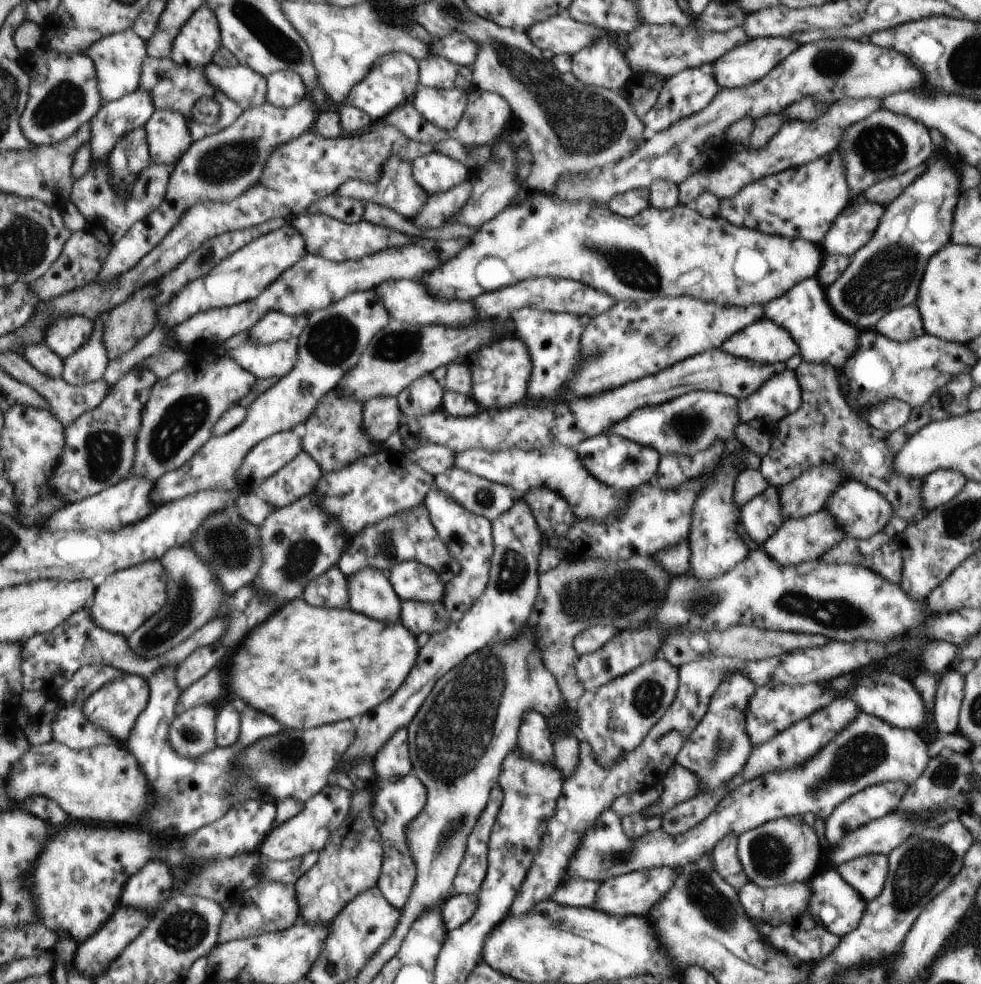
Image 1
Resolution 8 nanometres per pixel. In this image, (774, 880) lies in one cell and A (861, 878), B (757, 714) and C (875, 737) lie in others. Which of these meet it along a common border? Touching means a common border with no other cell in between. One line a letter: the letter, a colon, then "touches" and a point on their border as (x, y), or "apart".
A: apart
B: apart
C: touches (767, 821)

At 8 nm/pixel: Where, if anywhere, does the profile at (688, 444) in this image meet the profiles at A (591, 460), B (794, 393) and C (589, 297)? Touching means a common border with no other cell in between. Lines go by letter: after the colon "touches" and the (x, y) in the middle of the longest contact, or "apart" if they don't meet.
A: touches (634, 441)
B: touches (737, 411)
C: apart

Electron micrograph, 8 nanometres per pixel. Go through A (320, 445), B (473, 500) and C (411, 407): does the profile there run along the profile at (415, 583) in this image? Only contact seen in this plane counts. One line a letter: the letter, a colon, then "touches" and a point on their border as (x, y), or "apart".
A: apart
B: apart
C: apart

